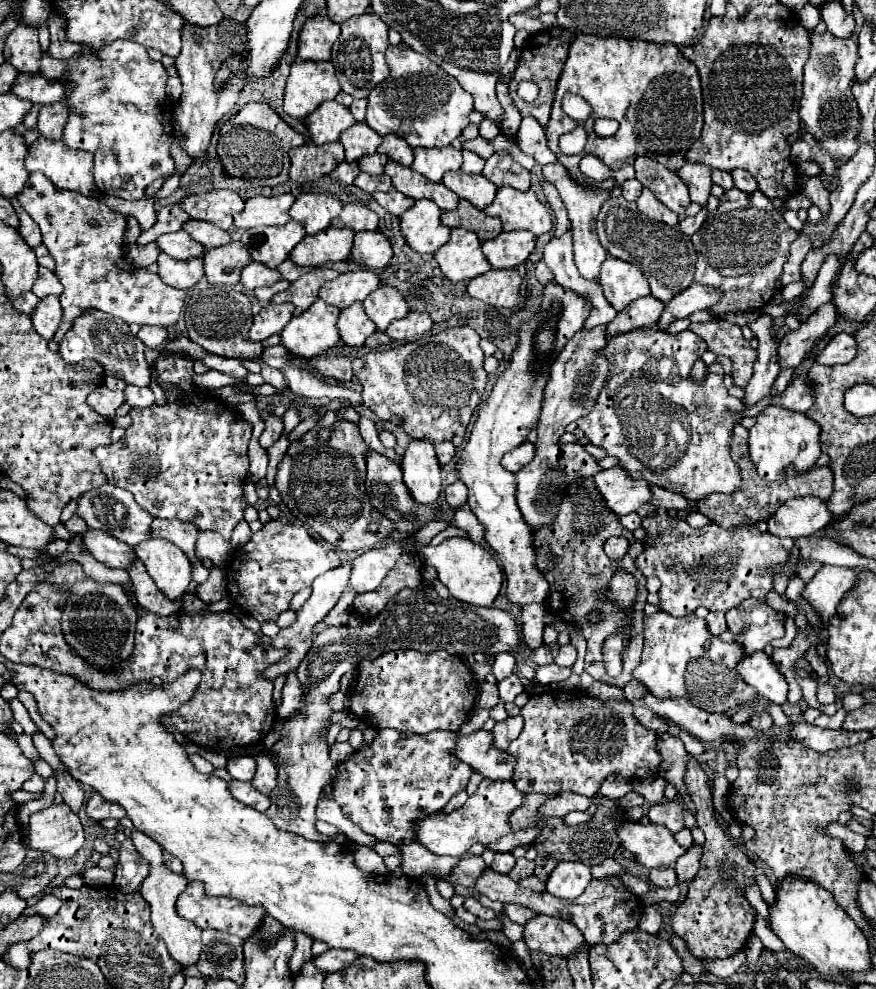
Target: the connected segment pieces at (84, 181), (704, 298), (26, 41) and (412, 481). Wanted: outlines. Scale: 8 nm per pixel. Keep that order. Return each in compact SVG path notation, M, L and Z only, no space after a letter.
M39 137L25 157L27 171L43 171L57 187L79 191L81 195L97 195L93 181L93 155L69 149L63 141Z
M693 283L691 287L687 287L679 295L675 295L675 299L665 303L665 311L663 311L657 327L659 327L659 331L667 331L669 323L673 323L681 317L689 317L693 311L703 311L703 309L715 305L719 299L721 299L721 293L715 287Z
M19 25L5 39L3 55L5 61L11 63L19 73L29 73L29 75L39 73L39 63L43 53L37 41L37 31L27 25Z
M413 439L403 455L403 481L419 503L435 503L441 493L441 467L435 455L435 443Z

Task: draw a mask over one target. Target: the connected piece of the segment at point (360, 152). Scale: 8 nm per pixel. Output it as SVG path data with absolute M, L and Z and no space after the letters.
M355 123L341 133L339 141L345 147L345 161L357 161L359 157L375 153L381 143L381 135L371 131L371 127L367 127L365 123Z

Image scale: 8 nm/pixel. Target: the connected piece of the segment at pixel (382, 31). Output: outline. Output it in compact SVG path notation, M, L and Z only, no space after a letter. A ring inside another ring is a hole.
M363 13L351 17L341 25L341 37L335 41L331 63L335 67L341 89L353 97L367 97L371 89L387 79L389 67L385 63L385 51L389 47L389 27L375 13Z

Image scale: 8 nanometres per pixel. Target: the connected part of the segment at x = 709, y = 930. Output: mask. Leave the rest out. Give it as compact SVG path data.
M691 761L687 765L685 783L697 809L697 827L705 833L705 845L699 873L695 875L695 879L691 879L685 901L675 909L673 931L687 943L689 951L697 959L725 959L727 955L735 955L735 951L741 951L753 933L757 911L747 901L747 887L757 883L755 867L749 855L739 845L735 845L735 841L717 821L711 799L709 775L699 767L697 761Z

